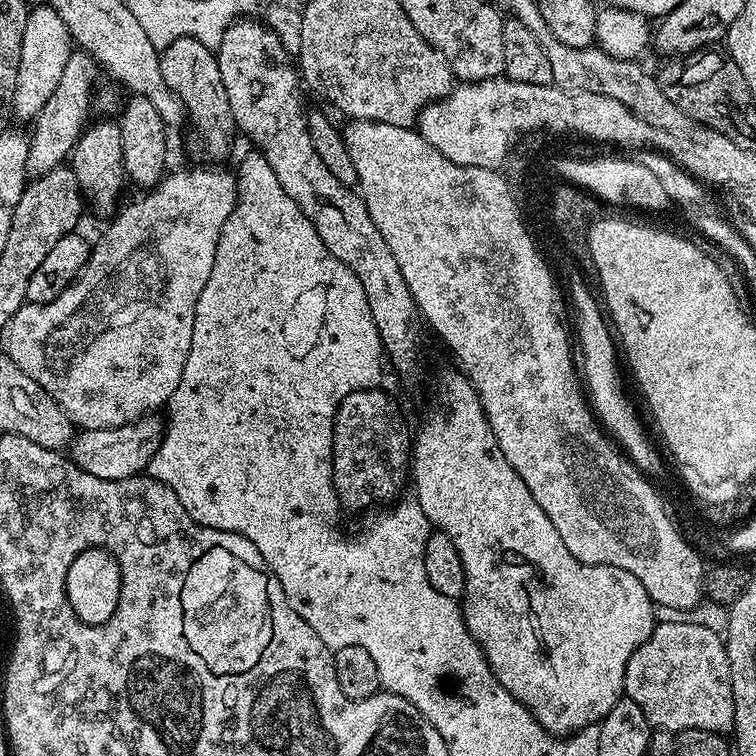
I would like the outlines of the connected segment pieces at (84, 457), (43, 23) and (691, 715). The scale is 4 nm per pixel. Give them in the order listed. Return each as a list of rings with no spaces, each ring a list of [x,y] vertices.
[[[145,414],[122,426],[86,428],[73,435],[70,458],[83,472],[94,474],[94,478],[117,480],[139,476],[147,469],[148,463],[158,450],[165,427],[165,421],[161,417],[159,420],[156,414]]]
[[[33,7],[26,18],[26,30],[22,34],[22,54],[18,62],[18,82],[14,90],[12,111],[18,121],[31,121],[46,106],[50,94],[54,94],[58,81],[62,79],[62,69],[66,58],[74,51],[74,41],[68,32],[66,22],[58,18],[53,8]]]
[[[690,622],[656,624],[649,636],[636,646],[626,662],[622,692],[627,699],[638,702],[653,728],[677,733],[682,730],[710,730],[731,733],[734,722],[734,690],[730,686],[730,662],[721,633]]]

